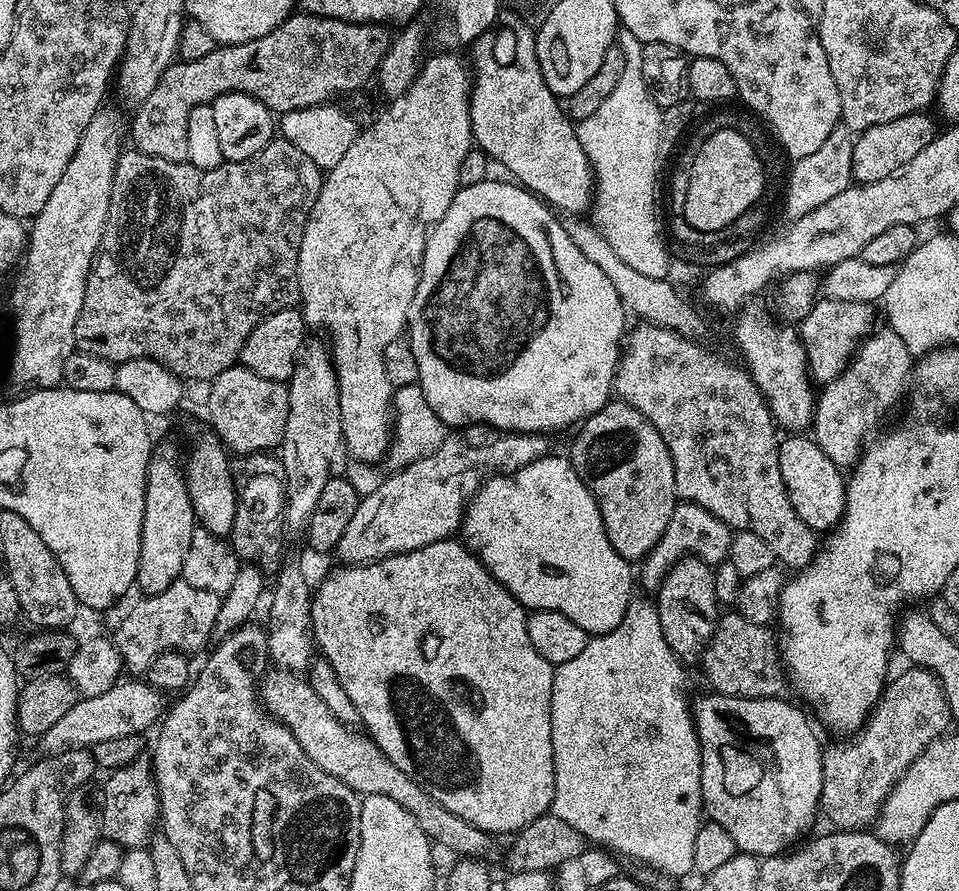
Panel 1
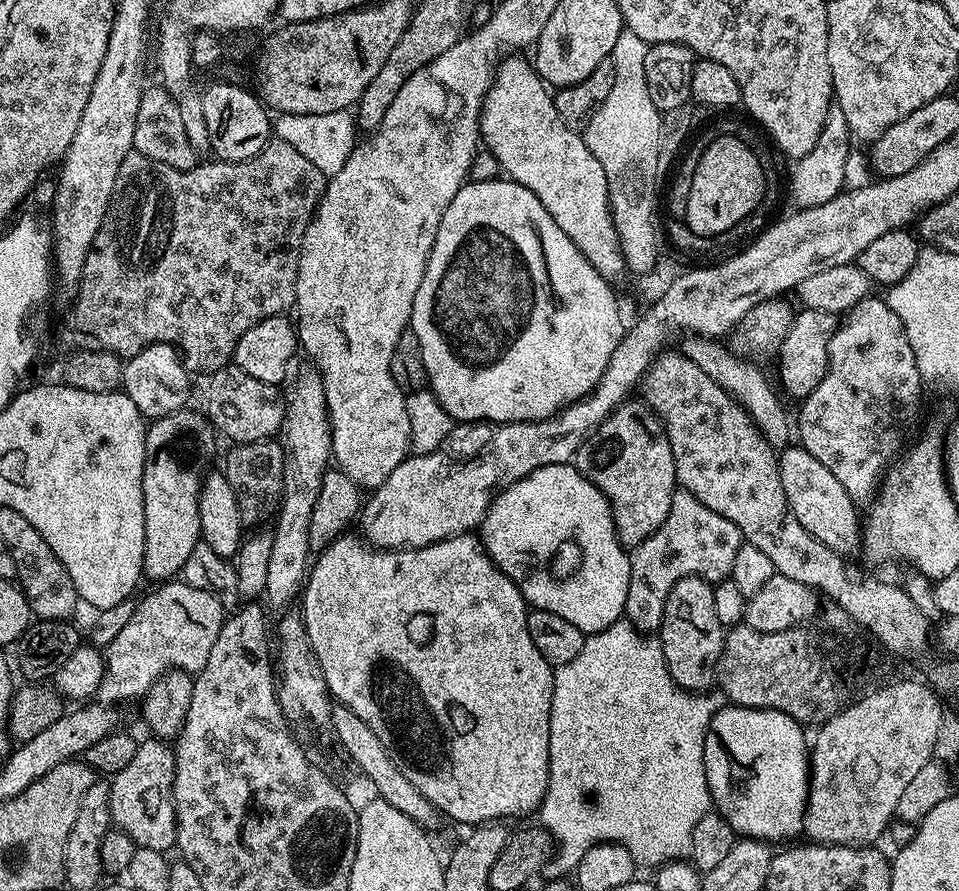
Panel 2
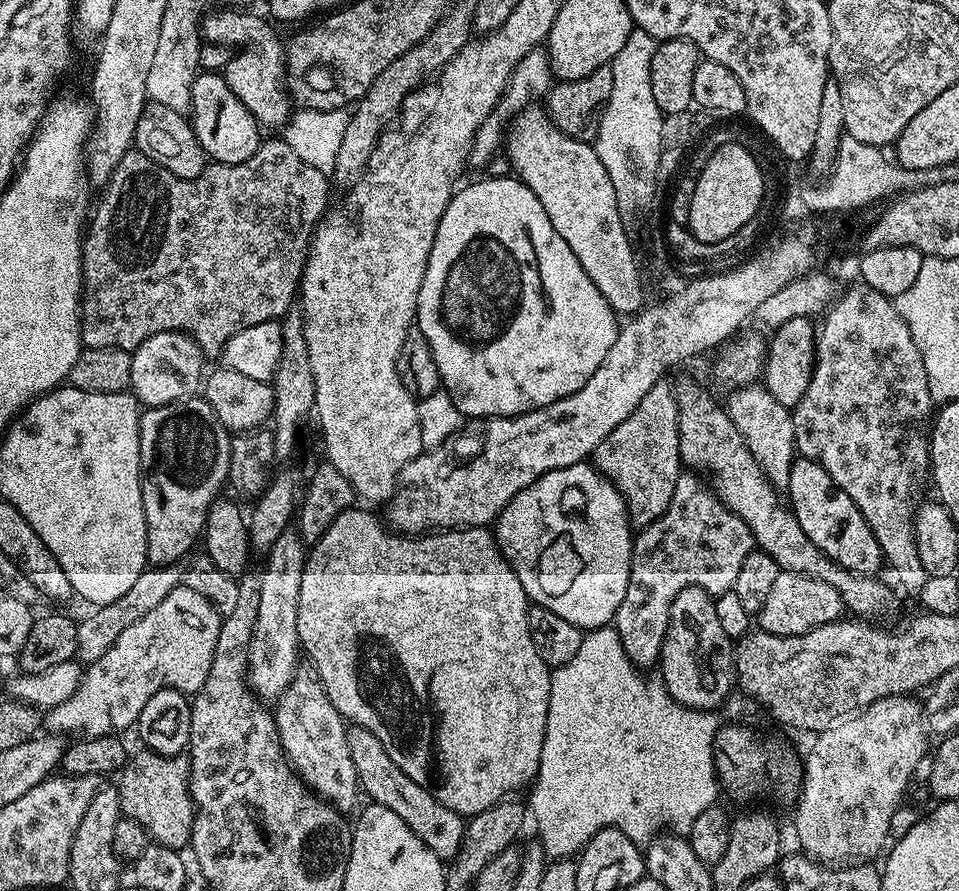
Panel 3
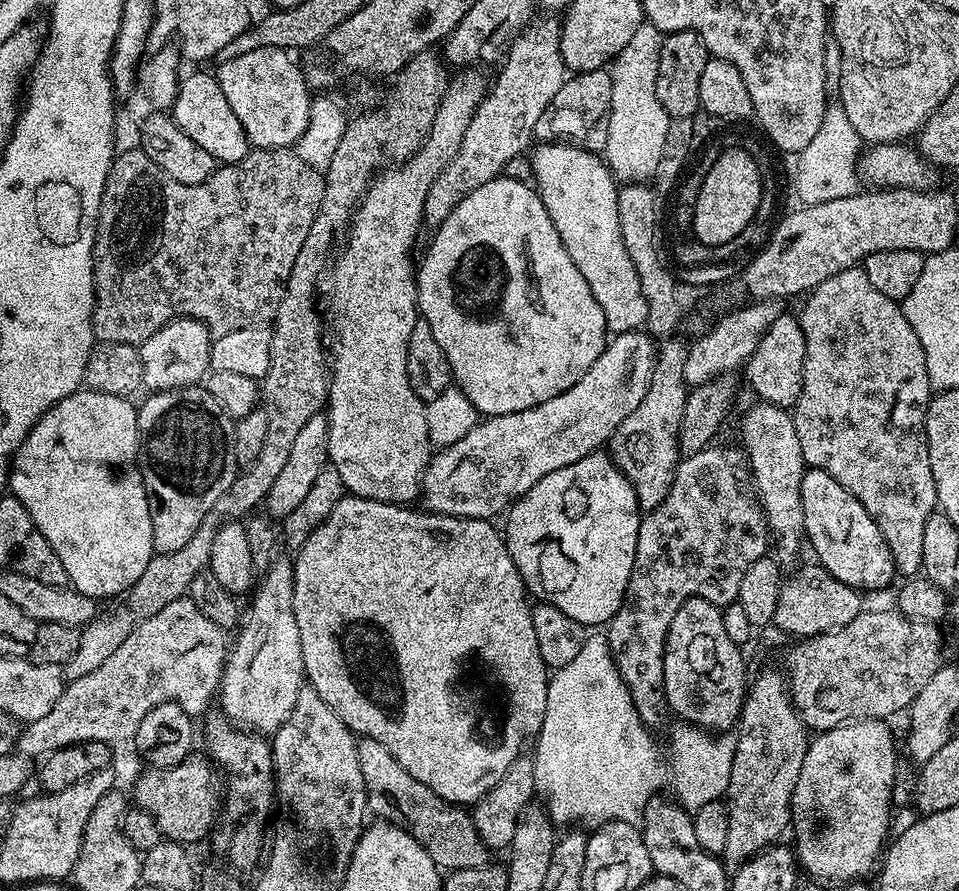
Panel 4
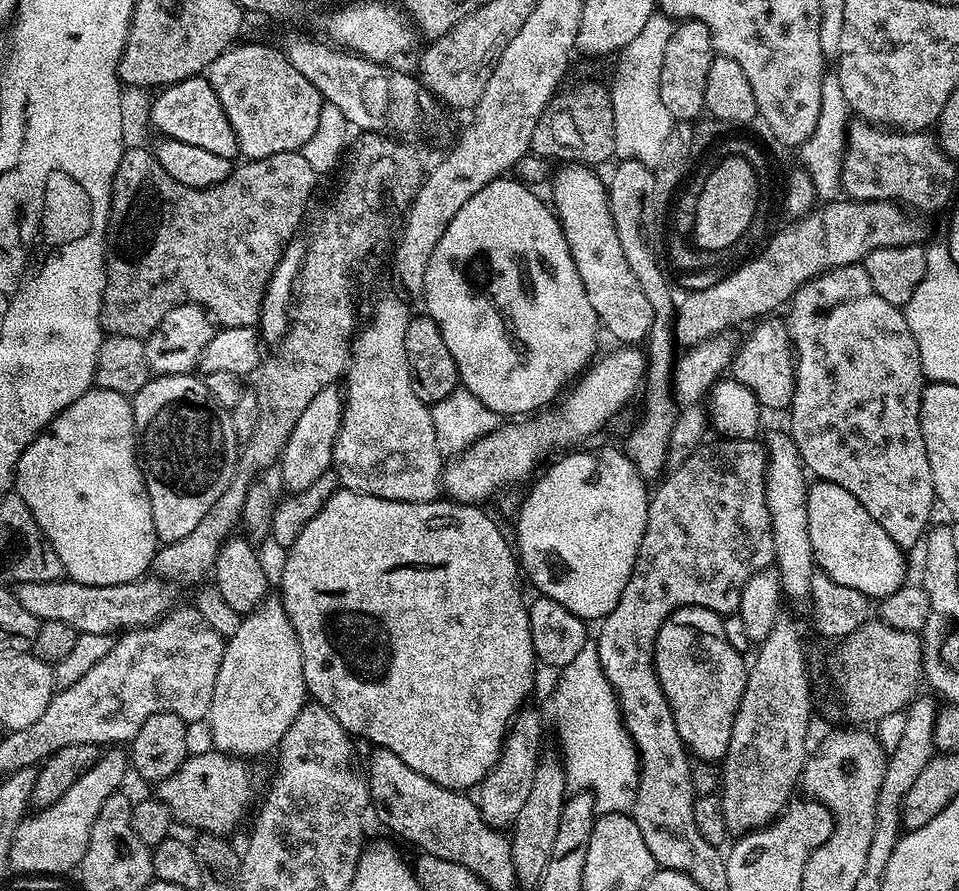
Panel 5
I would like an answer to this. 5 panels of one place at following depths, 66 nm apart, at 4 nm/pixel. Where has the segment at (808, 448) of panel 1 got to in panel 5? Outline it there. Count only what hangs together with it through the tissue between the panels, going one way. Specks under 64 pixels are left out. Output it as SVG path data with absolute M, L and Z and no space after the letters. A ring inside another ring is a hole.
M829 480L809 483L806 522L810 526L810 546L815 567L834 578L834 582L850 586L850 590L858 590L869 598L883 598L904 587L904 575L908 572L905 553L882 530L882 526L878 526L878 522L866 514L866 506L862 506L862 502L858 502L850 490L842 490L842 486Z

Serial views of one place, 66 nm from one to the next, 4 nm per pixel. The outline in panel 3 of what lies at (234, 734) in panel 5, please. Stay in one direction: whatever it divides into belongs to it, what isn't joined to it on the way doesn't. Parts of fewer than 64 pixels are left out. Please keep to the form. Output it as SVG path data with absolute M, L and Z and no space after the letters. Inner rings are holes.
M287 530L277 538L266 553L268 561L262 564L262 590L259 593L258 618L252 627L250 650L248 651L248 682L257 697L264 702L272 702L283 694L291 682L292 675L298 667L296 655L301 655L300 639L298 638L298 594L302 591L302 570L306 559L306 545L299 532Z

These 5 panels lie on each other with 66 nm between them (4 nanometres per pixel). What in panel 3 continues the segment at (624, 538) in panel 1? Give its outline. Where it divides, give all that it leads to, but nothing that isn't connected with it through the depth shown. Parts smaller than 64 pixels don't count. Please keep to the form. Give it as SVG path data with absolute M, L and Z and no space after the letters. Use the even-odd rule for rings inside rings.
M661 382L638 402L634 414L626 418L596 447L594 466L622 494L629 521L637 529L654 522L670 506L674 486L682 471L678 442L678 406L673 385Z

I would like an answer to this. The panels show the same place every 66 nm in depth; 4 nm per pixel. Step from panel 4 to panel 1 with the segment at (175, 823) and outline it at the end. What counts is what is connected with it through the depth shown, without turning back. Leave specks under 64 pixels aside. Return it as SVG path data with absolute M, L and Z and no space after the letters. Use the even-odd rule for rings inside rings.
M141 754L130 766L122 766L118 770L108 772L108 781L104 784L104 805L99 805L98 819L102 825L102 832L107 839L118 842L121 848L148 848L154 833L157 831L160 818L160 799L156 789L156 780L152 776L152 762L147 755Z

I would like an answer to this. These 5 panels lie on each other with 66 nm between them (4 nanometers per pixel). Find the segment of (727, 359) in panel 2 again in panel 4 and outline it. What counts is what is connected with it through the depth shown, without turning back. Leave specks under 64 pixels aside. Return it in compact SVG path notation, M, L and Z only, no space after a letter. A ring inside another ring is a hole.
M756 402L740 420L740 440L755 495L764 510L764 519L768 521L768 530L774 541L774 559L782 566L795 565L795 560L800 556L800 543L803 545L806 540L800 493L806 465L791 411L773 404Z

